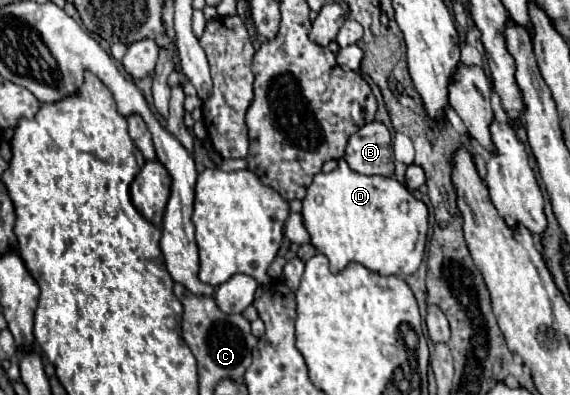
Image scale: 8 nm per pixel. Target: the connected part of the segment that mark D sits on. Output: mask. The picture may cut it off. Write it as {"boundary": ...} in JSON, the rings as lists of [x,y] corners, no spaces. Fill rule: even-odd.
{"boundary":[[[341,158],[337,168],[329,174],[319,172],[313,178],[313,184],[307,188],[307,196],[303,198],[303,224],[311,234],[311,244],[317,252],[325,254],[331,264],[331,272],[343,270],[349,262],[359,262],[365,268],[379,272],[383,276],[409,276],[415,274],[423,262],[425,244],[427,244],[427,228],[429,228],[429,212],[427,206],[417,200],[401,182],[385,176],[365,176],[349,168],[349,164]]]}

